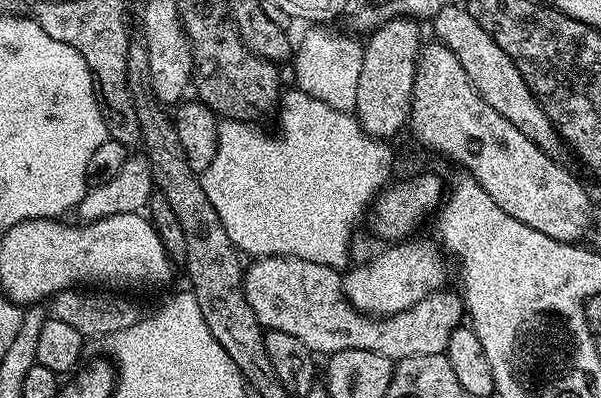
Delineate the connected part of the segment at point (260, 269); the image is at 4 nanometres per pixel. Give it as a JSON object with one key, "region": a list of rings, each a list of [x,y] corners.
{"region":[[[258,258],[251,264],[252,267],[244,270],[244,295],[261,327],[265,331],[290,332],[290,336],[302,340],[302,344],[306,344],[306,348],[310,348],[316,356],[331,356],[343,350],[369,350],[393,360],[442,354],[447,351],[450,336],[461,325],[466,314],[463,297],[459,293],[451,294],[447,288],[441,288],[435,294],[418,300],[410,308],[392,314],[389,318],[373,318],[361,314],[345,298],[339,269],[301,258]]]}

